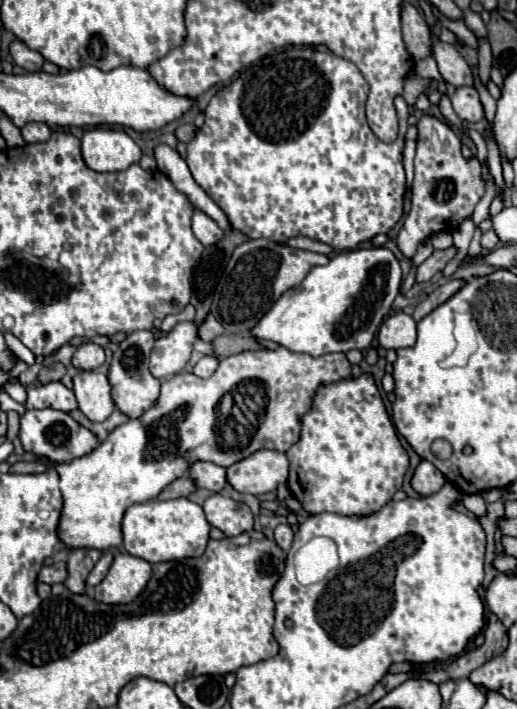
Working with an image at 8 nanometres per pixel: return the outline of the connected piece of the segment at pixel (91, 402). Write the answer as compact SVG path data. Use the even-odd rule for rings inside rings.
M78 371L72 377L72 391L78 399L78 409L90 421L104 421L116 407L110 397L110 385L104 373Z

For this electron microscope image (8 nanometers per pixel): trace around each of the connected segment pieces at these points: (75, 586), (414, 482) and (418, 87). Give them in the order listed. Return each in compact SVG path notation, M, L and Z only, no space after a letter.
M74 549L68 555L68 571L70 571L70 579L66 579L64 587L70 593L78 593L84 595L86 593L86 575L90 573L90 569L94 567L94 563L98 561L102 553L96 549Z
M420 461L420 465L416 467L410 479L412 489L420 495L434 495L444 487L444 483L446 483L446 477L430 461Z
M418 77L418 79L406 79L402 97L406 99L408 107L414 107L416 97L418 97L422 91L426 91L426 89L428 89L428 79L422 79L422 77Z

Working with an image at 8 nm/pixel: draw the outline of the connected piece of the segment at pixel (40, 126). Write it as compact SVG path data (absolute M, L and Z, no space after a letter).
M26 123L22 127L22 137L26 143L40 143L50 139L50 127L46 123Z

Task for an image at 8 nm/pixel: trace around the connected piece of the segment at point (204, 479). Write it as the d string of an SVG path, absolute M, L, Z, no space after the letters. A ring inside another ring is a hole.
M194 461L188 467L188 477L194 479L194 483L202 489L210 489L210 491L222 491L222 487L226 485L226 469L218 467L214 463L202 463L202 461Z

